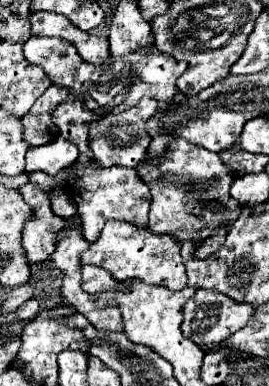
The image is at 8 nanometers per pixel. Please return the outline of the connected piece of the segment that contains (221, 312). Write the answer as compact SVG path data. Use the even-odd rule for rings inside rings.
M197 290L193 298L189 298L183 306L183 322L181 332L185 338L193 340L197 346L201 346L203 352L211 350L219 342L227 340L233 332L241 330L253 314L253 306L243 306L239 302L231 302L231 298L213 292L213 290Z

